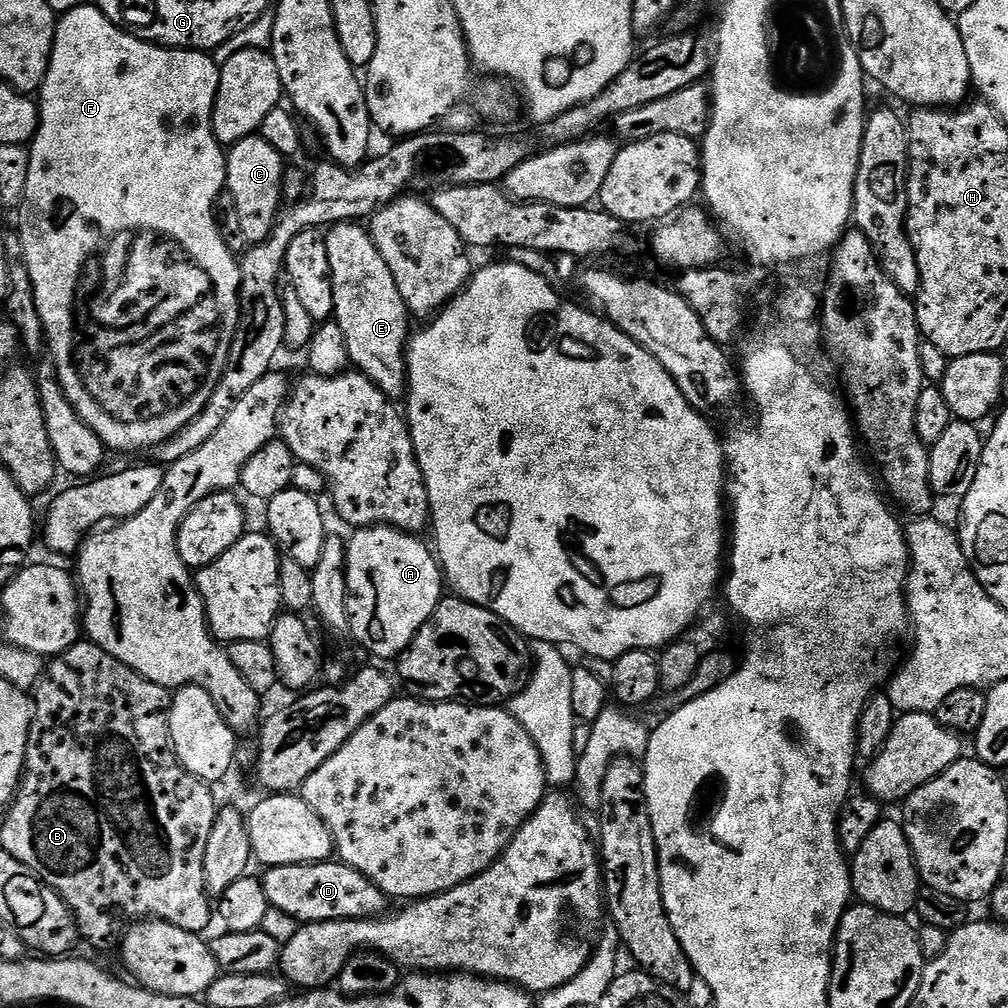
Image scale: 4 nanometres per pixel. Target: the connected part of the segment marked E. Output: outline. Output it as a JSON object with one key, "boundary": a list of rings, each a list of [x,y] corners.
{"boundary":[[[356,222],[337,224],[327,233],[326,254],[330,254],[334,286],[334,323],[346,334],[351,367],[370,378],[382,394],[389,398],[403,397],[408,383],[406,349],[410,339],[410,313],[402,294],[398,294],[386,258],[378,254],[369,229]]]}

